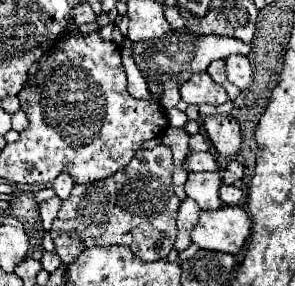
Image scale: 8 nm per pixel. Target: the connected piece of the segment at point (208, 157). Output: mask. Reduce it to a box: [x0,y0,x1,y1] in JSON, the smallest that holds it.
[188,153,218,171]

